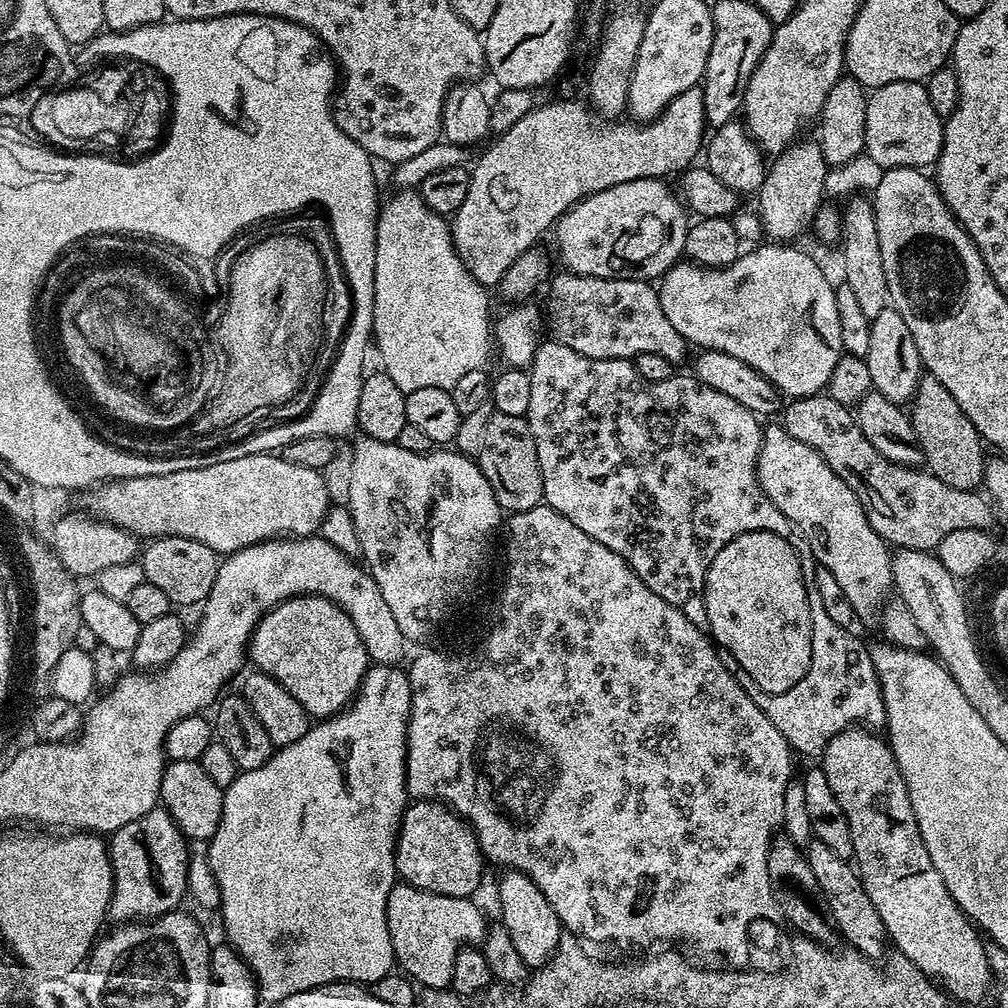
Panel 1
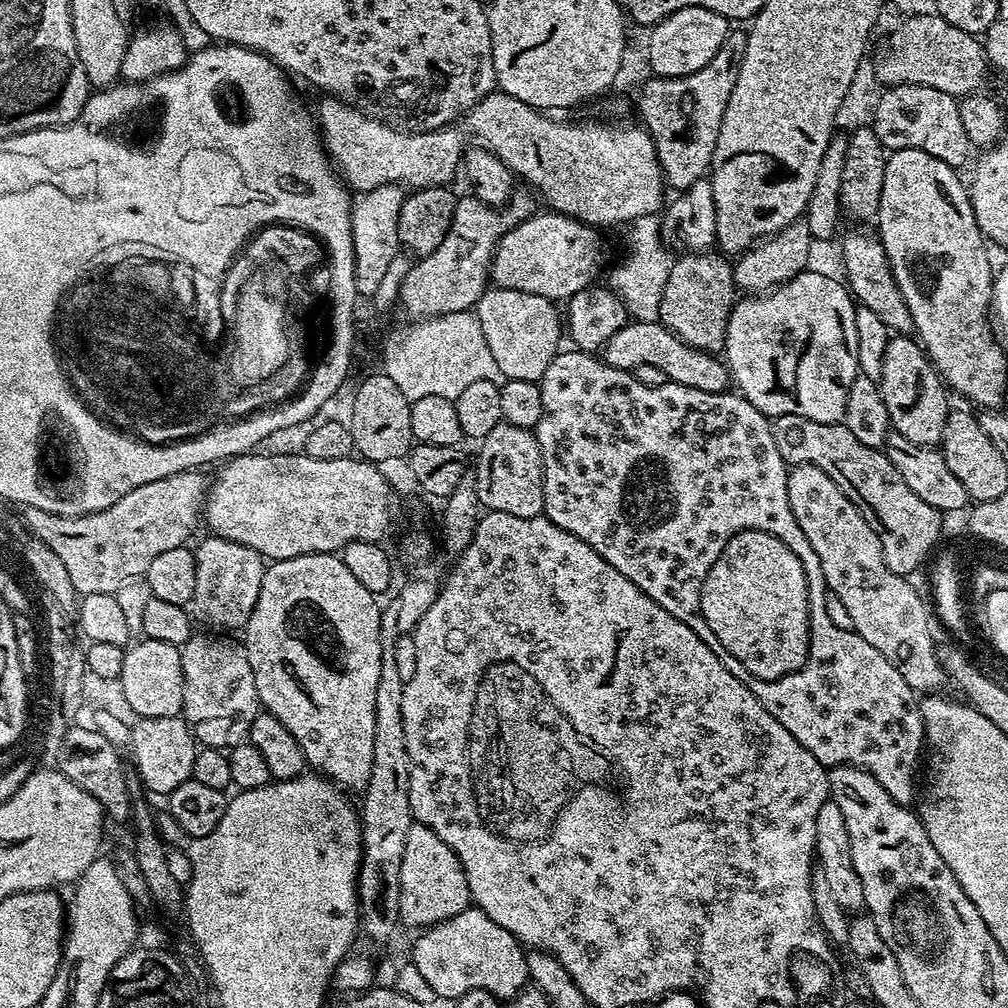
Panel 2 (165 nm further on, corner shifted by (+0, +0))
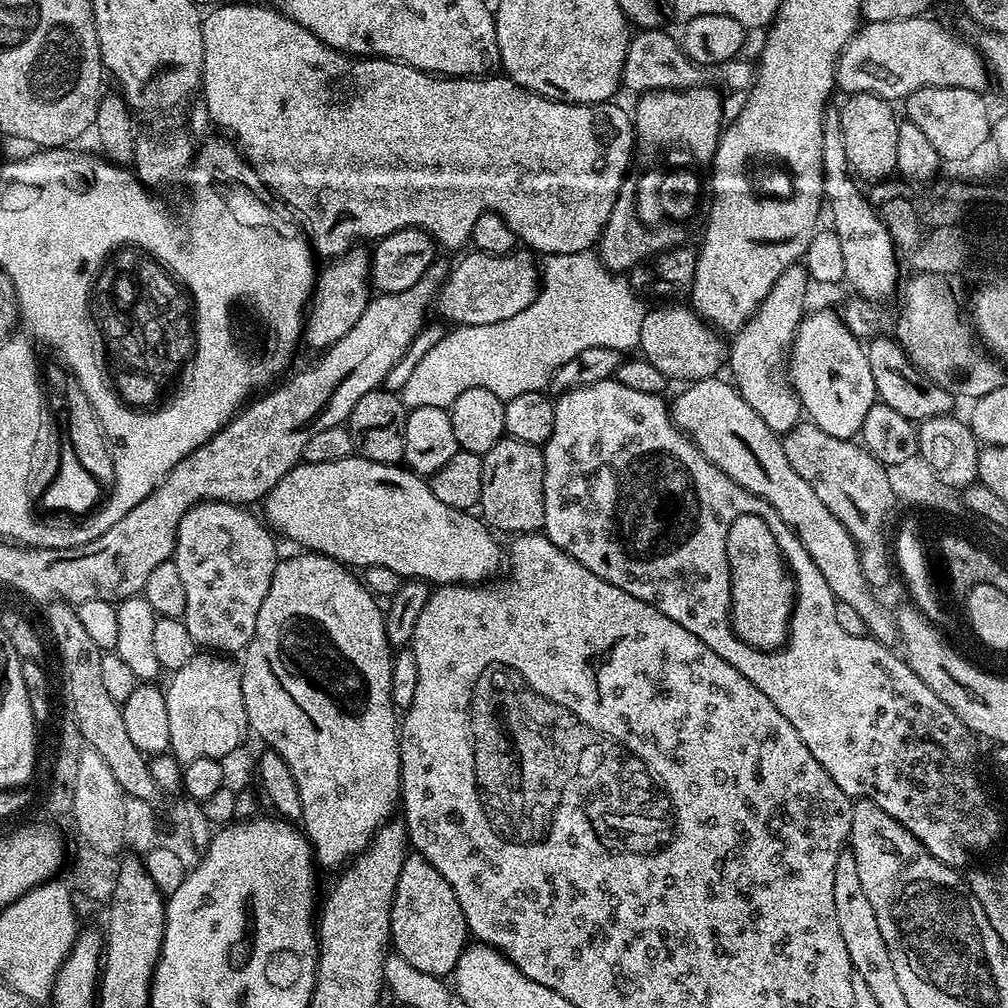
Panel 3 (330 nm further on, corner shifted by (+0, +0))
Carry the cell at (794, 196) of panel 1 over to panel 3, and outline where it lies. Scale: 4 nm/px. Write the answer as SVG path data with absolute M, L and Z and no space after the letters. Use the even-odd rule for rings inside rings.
M803 263L789 266L782 278L774 282L770 294L766 294L766 298L756 307L756 313L731 337L726 352L726 368L732 371L731 379L736 391L754 410L754 414L758 414L758 418L762 418L762 422L778 434L790 431L802 420L800 400L786 375L786 361L792 339L806 315L804 299L808 296L808 284L810 277Z

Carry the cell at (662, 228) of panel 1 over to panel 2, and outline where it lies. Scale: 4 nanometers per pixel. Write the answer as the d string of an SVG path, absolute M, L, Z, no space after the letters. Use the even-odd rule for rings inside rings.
M544 210L544 213L533 214L520 224L516 224L498 242L496 253L490 265L490 280L497 288L518 290L527 294L538 294L539 297L555 302L567 302L579 291L593 287L596 275L600 272L600 263L604 252L600 249L601 233L590 224L564 216L561 212Z

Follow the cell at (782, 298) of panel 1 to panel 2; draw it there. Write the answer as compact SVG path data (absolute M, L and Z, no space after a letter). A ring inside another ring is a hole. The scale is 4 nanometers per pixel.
M807 270L799 272L793 280L779 284L771 292L748 294L737 299L728 319L722 353L731 383L763 416L775 418L782 414L798 414L814 422L841 423L846 410L846 394L850 394L850 385L860 370L858 330L854 330L856 309L857 305L843 283Z

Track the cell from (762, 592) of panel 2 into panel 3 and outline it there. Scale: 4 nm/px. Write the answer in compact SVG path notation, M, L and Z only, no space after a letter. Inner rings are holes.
M740 515L727 531L727 558L731 570L732 628L736 636L761 652L773 652L787 643L795 604L795 584L777 540L756 515Z

